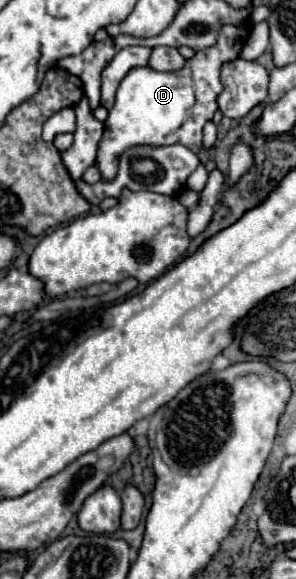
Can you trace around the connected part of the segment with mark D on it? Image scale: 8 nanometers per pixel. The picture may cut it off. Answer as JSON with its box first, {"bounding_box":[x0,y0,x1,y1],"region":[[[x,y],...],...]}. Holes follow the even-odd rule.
{"bounding_box":[96,61,202,179],"region":[[[188,61],[178,71],[154,71],[150,67],[134,67],[122,79],[116,91],[116,103],[108,111],[104,123],[104,135],[98,147],[96,163],[100,167],[102,179],[114,177],[118,171],[118,153],[126,151],[130,145],[172,145],[182,143],[184,147],[198,153],[202,149],[202,139],[184,137],[184,121],[192,117],[192,105],[196,103],[194,79]],[[174,131],[174,133],[172,133]],[[168,135],[168,137],[166,137]]]}

